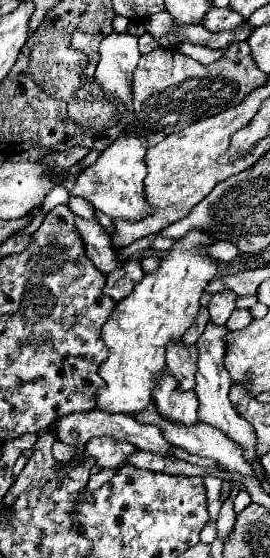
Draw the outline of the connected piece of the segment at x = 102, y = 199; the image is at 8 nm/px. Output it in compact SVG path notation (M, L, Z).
M142 134L120 136L114 144L110 144L100 154L96 164L86 168L76 178L76 184L72 188L72 196L86 198L96 210L102 210L112 220L116 220L116 218L122 218L122 220L146 218L152 212L146 198L144 198L144 186L142 186L142 180L146 176L146 164L144 164L146 148L148 148L148 138Z

